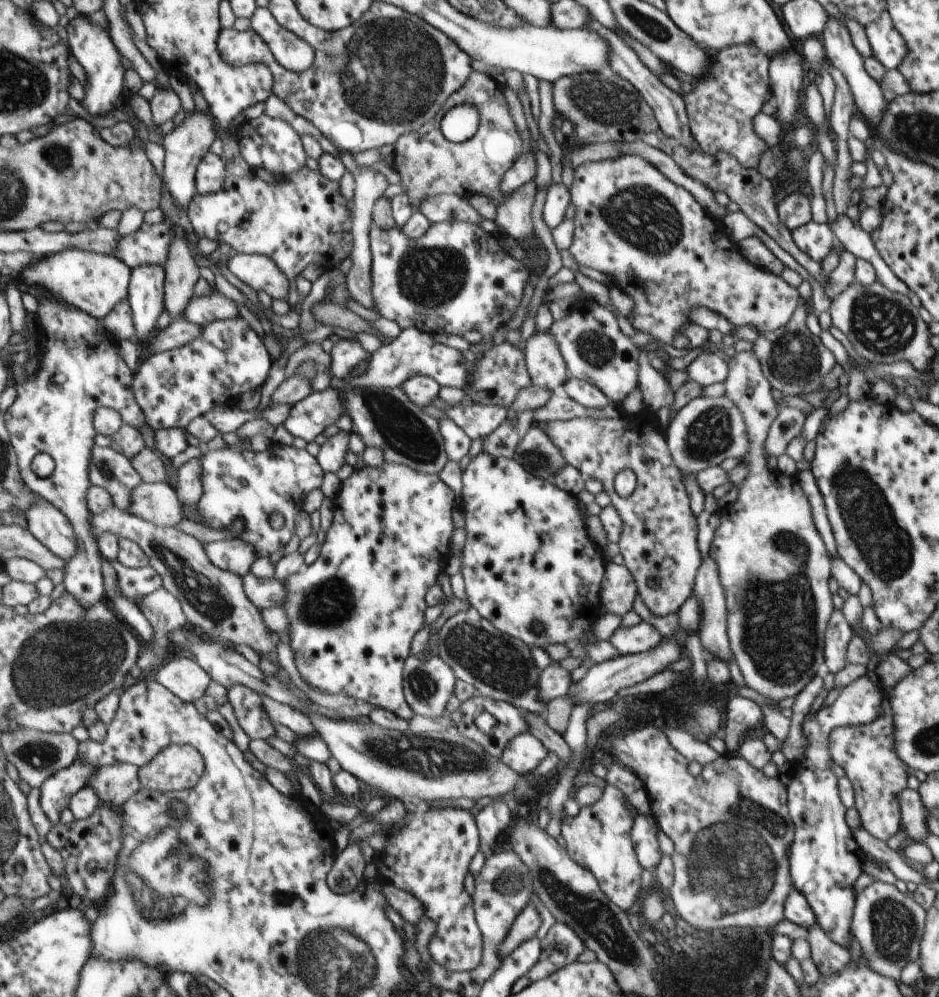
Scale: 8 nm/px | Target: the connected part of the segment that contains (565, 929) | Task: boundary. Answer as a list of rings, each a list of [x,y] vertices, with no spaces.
[[[556,922],[542,941],[543,954],[528,973],[532,980],[546,978],[549,974],[576,961],[586,946],[576,932],[562,922]]]

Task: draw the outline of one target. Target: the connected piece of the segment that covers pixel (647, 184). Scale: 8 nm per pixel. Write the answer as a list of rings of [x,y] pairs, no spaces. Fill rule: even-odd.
[[[623,154],[620,158],[585,162],[574,171],[569,190],[571,203],[576,206],[572,220],[575,234],[569,250],[580,266],[599,270],[617,284],[632,284],[636,278],[642,284],[664,284],[650,288],[642,284],[616,286],[633,298],[634,310],[627,317],[638,332],[650,334],[652,340],[672,344],[675,337],[682,334],[682,328],[693,323],[688,314],[698,307],[720,314],[732,324],[756,328],[759,333],[780,329],[792,320],[801,296],[798,288],[786,282],[781,275],[766,273],[750,264],[728,233],[716,232],[716,224],[706,216],[690,191],[670,182],[648,160]],[[646,288],[650,290],[648,294],[644,294]]]

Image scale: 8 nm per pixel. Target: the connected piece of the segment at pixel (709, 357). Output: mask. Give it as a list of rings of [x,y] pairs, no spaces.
[[[704,352],[686,370],[690,379],[705,387],[724,382],[728,378],[729,364],[724,361],[723,356]]]

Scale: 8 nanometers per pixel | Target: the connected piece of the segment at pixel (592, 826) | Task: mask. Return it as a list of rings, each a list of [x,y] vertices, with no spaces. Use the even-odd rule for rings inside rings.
[[[607,784],[598,802],[582,806],[576,816],[564,817],[561,835],[566,840],[566,850],[576,864],[589,870],[599,882],[602,892],[622,910],[630,910],[640,894],[640,862],[630,838],[634,815],[627,807],[627,797],[620,788]]]

